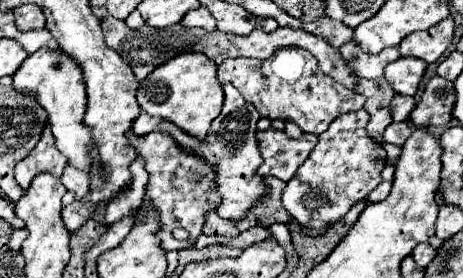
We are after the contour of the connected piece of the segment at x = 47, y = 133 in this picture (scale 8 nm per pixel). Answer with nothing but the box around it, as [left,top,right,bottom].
[16,127,68,191]

